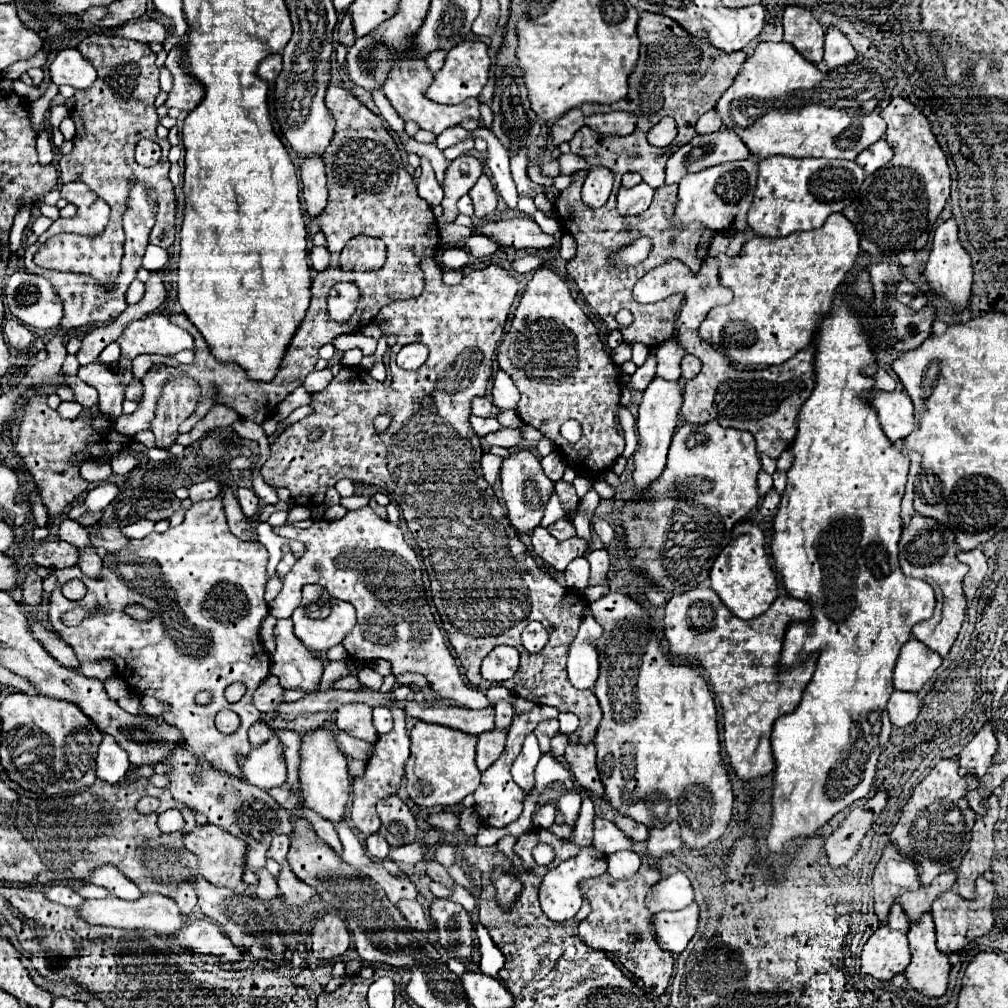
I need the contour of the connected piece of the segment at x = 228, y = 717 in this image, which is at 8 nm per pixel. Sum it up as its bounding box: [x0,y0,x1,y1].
[216,710,240,734]

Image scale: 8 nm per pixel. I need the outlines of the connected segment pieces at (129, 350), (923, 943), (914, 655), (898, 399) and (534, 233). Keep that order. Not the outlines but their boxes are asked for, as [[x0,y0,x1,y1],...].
[[116,314,194,360],[906,912,950,996],[894,638,940,692],[870,390,916,442],[472,218,558,250]]

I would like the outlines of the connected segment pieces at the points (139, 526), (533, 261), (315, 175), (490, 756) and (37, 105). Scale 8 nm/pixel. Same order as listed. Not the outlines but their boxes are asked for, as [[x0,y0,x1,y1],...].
[[122,520,154,538],[512,254,542,274],[300,156,328,216],[476,730,506,772],[30,84,58,132]]

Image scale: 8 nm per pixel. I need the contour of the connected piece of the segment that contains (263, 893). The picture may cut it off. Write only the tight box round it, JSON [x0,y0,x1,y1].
[256,868,278,900]

